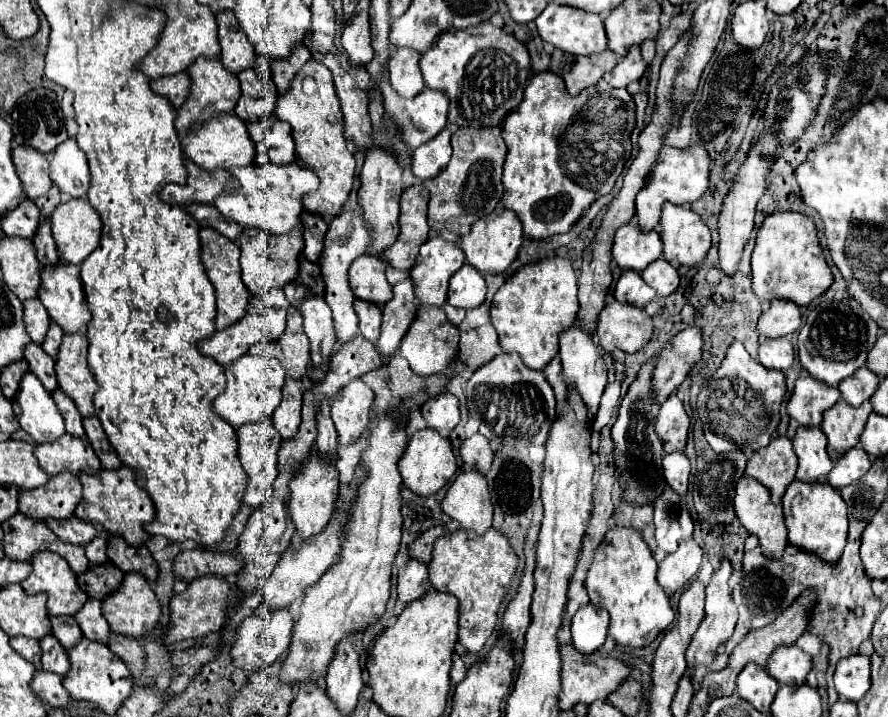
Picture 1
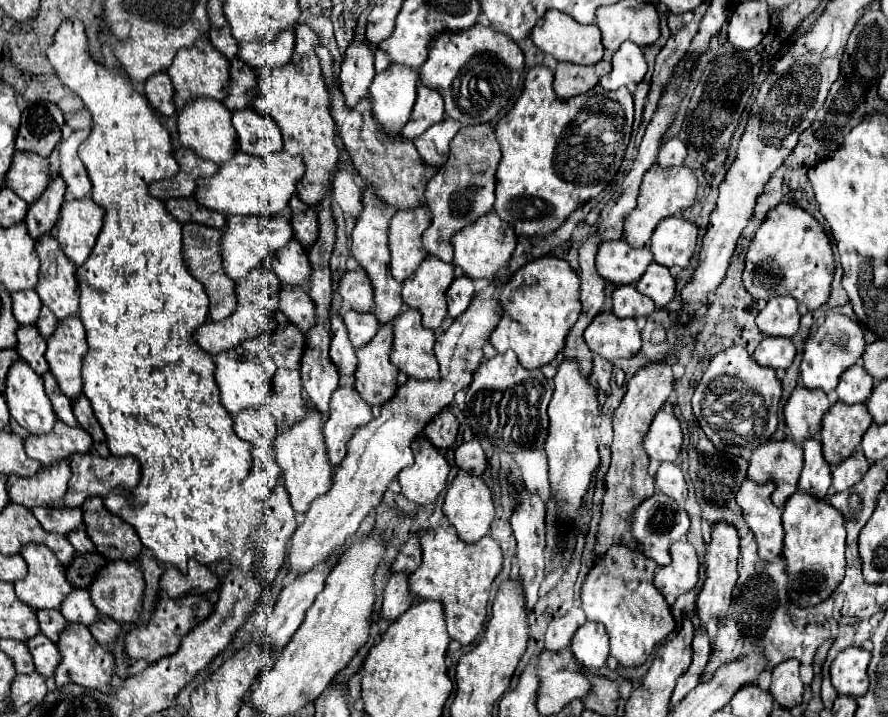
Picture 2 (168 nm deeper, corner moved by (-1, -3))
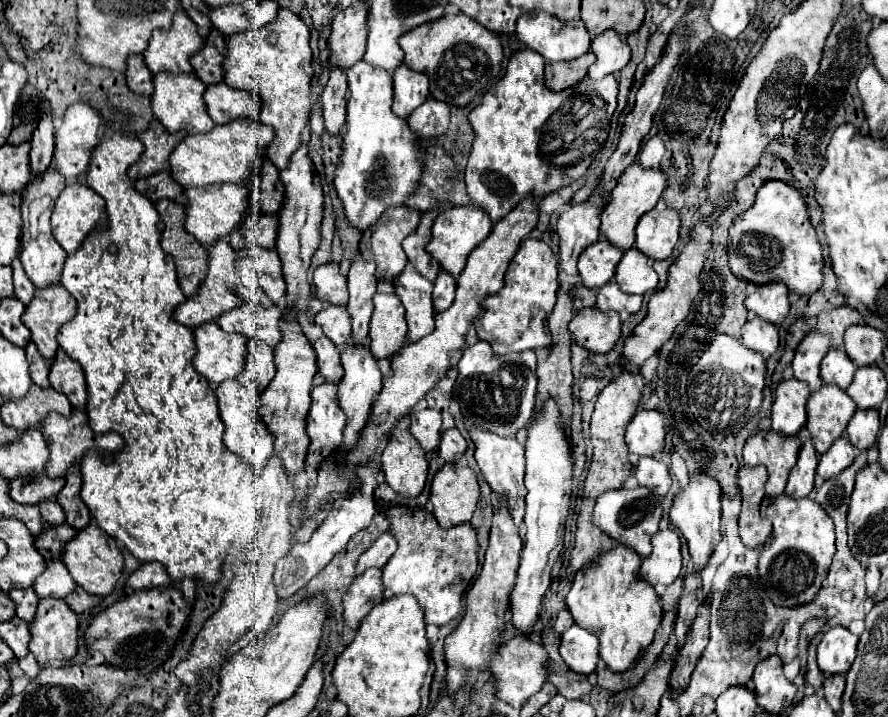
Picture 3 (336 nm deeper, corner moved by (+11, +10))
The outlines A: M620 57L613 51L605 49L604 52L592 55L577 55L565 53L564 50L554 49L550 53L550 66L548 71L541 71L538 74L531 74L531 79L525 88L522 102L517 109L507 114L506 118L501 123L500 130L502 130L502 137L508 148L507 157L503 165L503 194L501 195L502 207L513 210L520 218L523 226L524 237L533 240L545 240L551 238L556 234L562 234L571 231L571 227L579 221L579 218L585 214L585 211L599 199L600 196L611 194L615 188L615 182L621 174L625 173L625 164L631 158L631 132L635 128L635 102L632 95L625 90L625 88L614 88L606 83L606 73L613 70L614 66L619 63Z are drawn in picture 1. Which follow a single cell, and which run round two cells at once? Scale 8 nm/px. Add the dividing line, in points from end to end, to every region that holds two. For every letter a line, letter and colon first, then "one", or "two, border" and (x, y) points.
A: two, border (548, 71), (556, 73), (572, 95), (604, 79)

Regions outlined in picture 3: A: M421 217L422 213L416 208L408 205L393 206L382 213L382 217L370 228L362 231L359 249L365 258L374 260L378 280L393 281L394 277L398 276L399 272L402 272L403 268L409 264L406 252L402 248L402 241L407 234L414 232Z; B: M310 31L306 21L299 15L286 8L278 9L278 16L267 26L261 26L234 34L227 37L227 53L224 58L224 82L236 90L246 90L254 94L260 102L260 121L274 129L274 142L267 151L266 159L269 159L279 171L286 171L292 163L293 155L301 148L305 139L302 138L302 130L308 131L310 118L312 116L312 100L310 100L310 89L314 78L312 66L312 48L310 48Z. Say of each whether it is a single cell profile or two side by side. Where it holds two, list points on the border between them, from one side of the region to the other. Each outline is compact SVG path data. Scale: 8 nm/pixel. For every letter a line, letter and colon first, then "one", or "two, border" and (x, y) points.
A: one
B: one

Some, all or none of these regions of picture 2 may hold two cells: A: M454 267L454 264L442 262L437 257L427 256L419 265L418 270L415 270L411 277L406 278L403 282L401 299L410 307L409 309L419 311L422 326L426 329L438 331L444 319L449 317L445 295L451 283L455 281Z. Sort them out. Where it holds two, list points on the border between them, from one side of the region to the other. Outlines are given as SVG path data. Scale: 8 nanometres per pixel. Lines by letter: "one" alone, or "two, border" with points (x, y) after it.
A: one

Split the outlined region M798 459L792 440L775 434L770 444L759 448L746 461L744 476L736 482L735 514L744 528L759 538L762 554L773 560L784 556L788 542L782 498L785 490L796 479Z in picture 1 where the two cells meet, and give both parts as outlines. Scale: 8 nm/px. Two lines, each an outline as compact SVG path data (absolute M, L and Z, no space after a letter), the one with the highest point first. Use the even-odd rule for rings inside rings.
M775 434L769 445L748 458L744 475L755 478L769 489L772 504L782 504L786 488L796 479L797 468L792 440Z
M741 477L735 487L735 514L744 528L759 538L762 554L773 560L784 556L788 542L788 531L785 525L785 516L782 504L772 504L769 489L755 478Z

